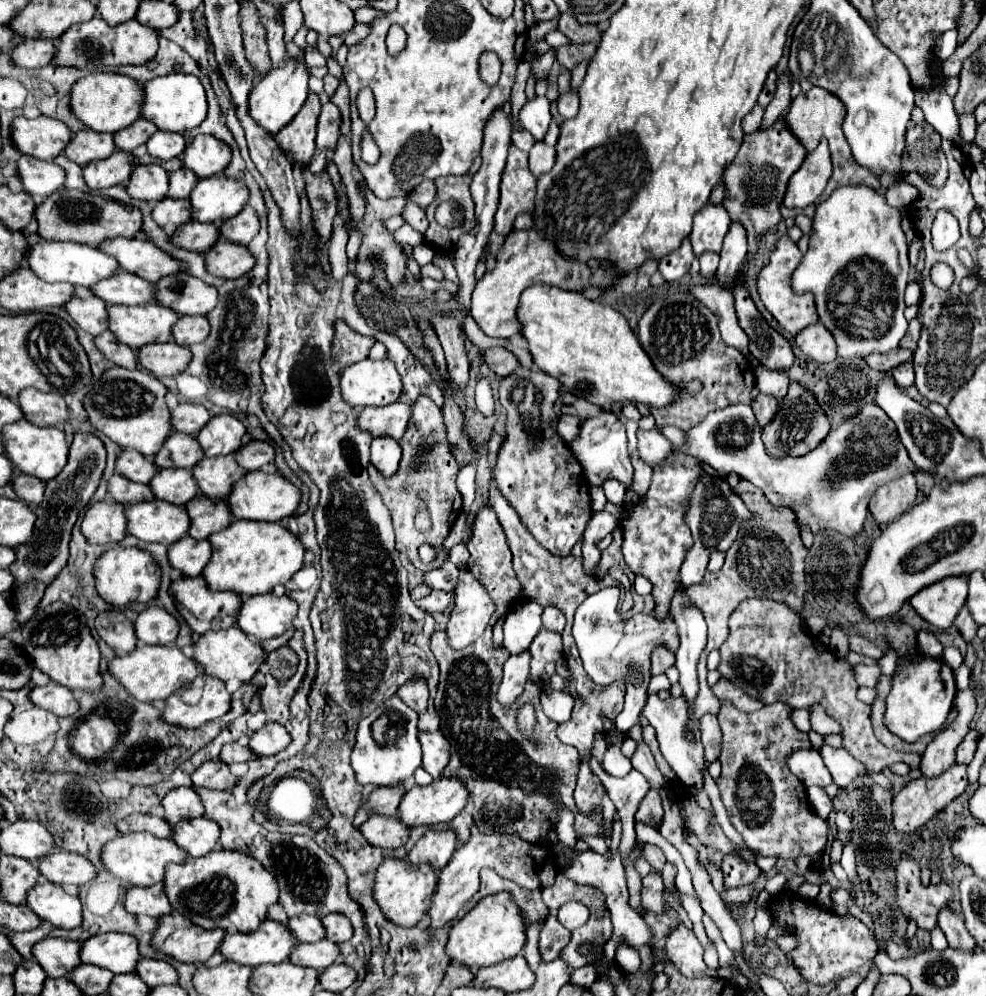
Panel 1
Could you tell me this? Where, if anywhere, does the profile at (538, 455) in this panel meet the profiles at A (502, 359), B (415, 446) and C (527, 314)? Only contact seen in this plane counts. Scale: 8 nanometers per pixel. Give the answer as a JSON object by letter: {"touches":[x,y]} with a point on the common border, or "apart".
{"A":{"touches":[510,374]},"B":"apart","C":{"touches":[550,375]}}

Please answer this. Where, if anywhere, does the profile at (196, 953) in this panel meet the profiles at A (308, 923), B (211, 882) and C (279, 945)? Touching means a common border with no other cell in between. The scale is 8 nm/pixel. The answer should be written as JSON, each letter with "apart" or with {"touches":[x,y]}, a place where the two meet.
{"A":"apart","B":{"touches":[198,924]},"C":{"touches":[222,941]}}

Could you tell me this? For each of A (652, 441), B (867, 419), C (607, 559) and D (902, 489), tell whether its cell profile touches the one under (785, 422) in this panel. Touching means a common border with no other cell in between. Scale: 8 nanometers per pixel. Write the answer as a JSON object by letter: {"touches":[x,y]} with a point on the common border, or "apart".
{"A":"apart","B":{"touches":[789,455]},"C":"apart","D":"apart"}

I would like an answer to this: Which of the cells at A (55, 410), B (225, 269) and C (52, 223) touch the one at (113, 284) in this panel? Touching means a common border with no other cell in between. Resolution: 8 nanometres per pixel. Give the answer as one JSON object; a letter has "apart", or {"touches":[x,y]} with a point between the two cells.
{"A":"apart","B":"apart","C":"apart"}

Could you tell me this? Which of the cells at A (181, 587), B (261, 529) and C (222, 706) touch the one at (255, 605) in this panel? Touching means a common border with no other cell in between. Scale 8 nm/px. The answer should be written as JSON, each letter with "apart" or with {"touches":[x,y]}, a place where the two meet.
{"A":{"touches":[239,611]},"B":{"touches":[256,594]},"C":"apart"}

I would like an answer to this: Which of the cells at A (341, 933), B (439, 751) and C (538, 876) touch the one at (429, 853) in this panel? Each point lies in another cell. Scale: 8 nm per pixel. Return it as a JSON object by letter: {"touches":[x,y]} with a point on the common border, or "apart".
{"A":"apart","B":"apart","C":{"touches":[448,860]}}

